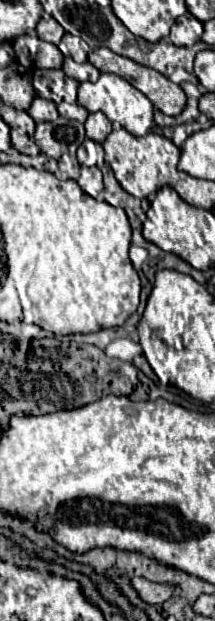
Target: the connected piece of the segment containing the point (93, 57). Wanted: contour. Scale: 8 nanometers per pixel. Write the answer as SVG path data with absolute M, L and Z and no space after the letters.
M106 47L88 53L88 61L100 73L114 73L126 79L130 85L140 89L164 115L180 115L186 107L186 93L182 91L182 87L150 67L116 55Z

